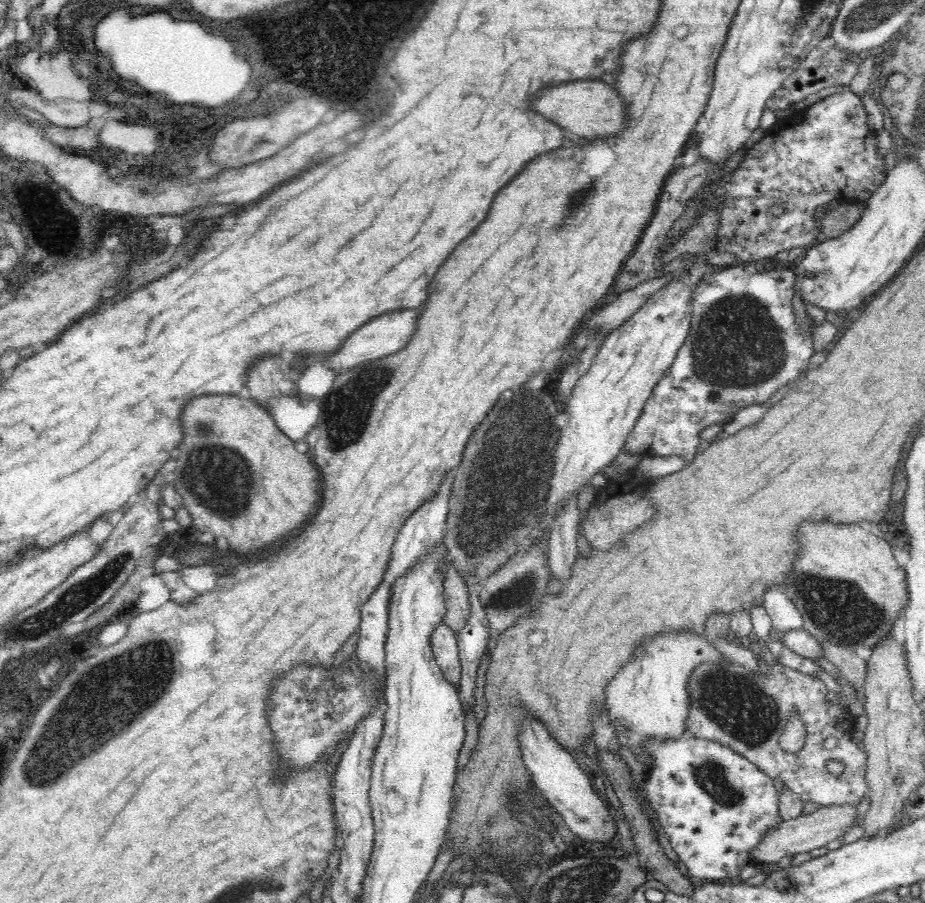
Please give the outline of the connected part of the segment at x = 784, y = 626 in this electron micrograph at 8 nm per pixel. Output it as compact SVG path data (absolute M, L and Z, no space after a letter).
M778 586L767 588L763 594L763 606L771 618L771 640L779 641L788 630L800 629L803 618L795 604Z

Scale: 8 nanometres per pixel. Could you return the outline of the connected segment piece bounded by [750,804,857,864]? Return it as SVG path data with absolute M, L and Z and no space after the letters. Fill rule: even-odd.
M844 804L842 806L820 806L817 811L811 814L782 821L777 829L776 827L770 829L769 833L751 850L751 860L754 860L756 864L778 863L789 854L795 855L801 852L810 852L814 848L822 848L831 840L842 837L854 824L856 815L856 804Z

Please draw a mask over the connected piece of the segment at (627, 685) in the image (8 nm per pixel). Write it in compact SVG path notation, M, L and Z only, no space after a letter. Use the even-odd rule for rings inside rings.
M680 630L684 634L658 634L656 638L640 644L634 658L626 662L612 682L606 686L607 714L614 725L620 744L632 748L638 760L654 768L652 757L645 751L648 739L680 739L686 737L686 720L690 714L688 678L704 662L718 662L727 657L718 653L703 634L692 634L690 630ZM636 656L658 656L658 658L636 658Z

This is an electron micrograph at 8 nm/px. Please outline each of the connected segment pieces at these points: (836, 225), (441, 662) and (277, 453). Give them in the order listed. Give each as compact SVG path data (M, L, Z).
M864 203L856 205L839 204L830 207L822 216L822 236L825 238L838 238L857 224L862 216Z
M444 622L438 624L432 632L432 651L443 676L457 686L462 678L457 634Z
M211 394L202 395L190 399L182 409L181 425L183 428L183 437L179 445L175 448L174 459L176 460L176 469L174 470L175 478L173 485L182 495L183 506L192 516L192 525L200 532L211 532L218 540L222 540L222 536L228 540L228 544L236 550L239 561L248 559L246 554L254 554L254 552L262 552L264 548L270 548L274 542L280 542L278 538L286 538L288 534L292 534L298 526L302 526L302 520L308 520L316 510L318 510L318 502L320 502L320 484L322 477L319 470L312 462L312 457L308 454L302 454L296 450L295 442L292 442L277 426L269 412L260 406L258 401L254 400L248 394L229 395L229 394Z

